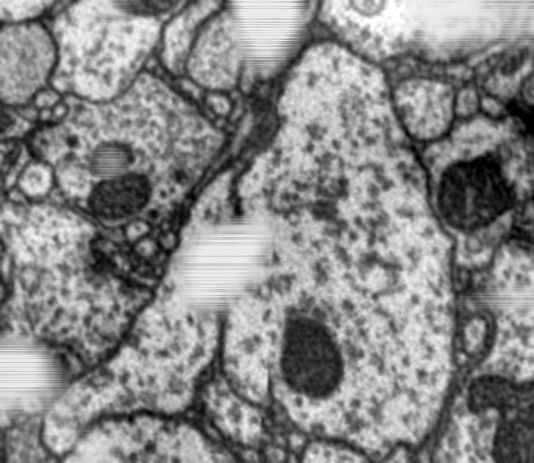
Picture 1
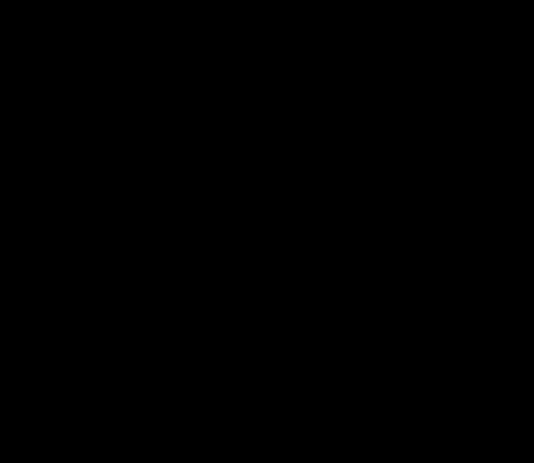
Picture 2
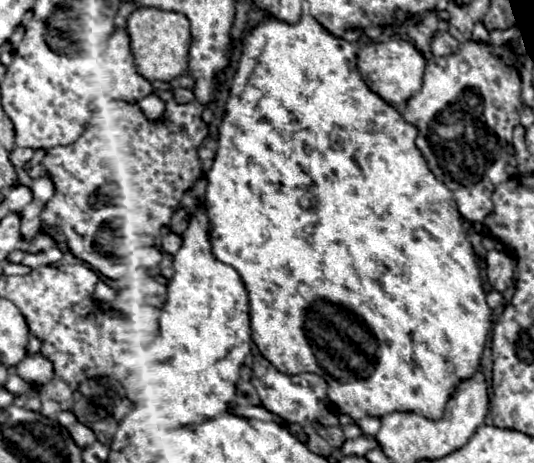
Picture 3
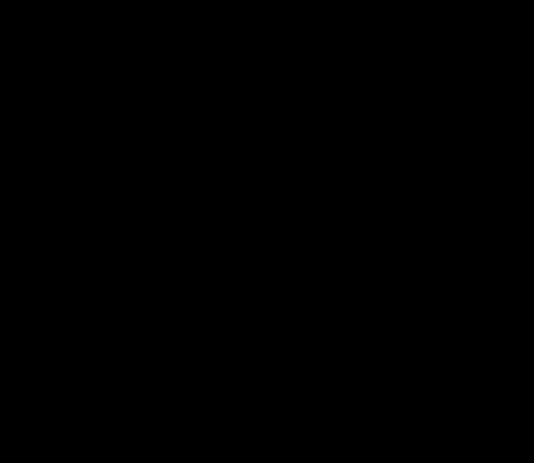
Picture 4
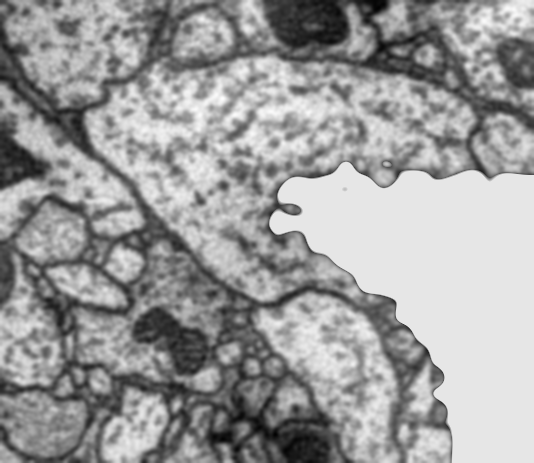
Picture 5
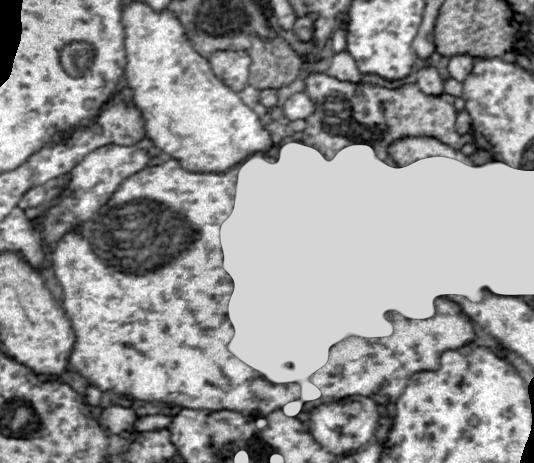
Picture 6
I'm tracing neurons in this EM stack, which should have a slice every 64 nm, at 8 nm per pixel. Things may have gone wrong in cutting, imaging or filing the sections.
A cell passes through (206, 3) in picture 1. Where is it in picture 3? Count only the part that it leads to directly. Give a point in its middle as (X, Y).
(124, 83)

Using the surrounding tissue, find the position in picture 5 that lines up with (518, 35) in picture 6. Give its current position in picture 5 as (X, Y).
(5, 413)

